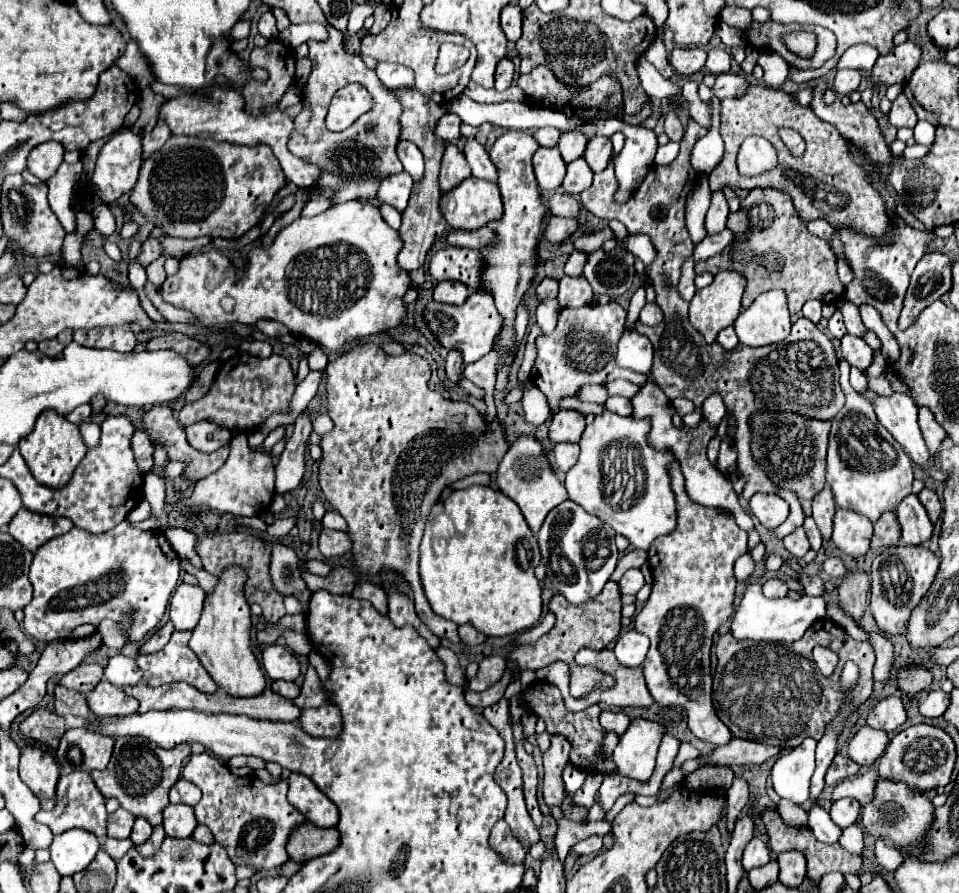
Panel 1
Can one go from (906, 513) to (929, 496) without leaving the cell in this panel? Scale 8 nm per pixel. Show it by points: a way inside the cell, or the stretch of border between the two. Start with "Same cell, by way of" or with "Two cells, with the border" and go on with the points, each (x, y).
Two cells, with the border (917, 495), (917, 498), (919, 498), (921, 504), (923, 504), (923, 506), (925, 507), (926, 513), (929, 515), (930, 521), (934, 525)

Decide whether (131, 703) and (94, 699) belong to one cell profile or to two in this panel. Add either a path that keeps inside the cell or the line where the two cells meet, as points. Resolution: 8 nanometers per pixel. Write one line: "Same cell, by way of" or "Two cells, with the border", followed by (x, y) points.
Same cell, by way of (114, 704)

